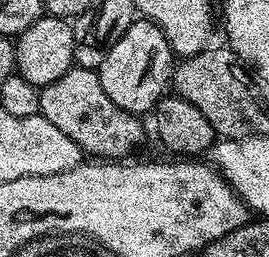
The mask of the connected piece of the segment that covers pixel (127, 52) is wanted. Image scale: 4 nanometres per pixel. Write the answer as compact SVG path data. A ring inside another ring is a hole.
M138 19L131 23L131 27L127 27L123 39L119 39L119 43L107 51L107 59L103 59L99 76L103 91L107 91L115 107L123 107L123 111L128 113L146 115L152 114L157 102L166 96L174 72L175 54L163 31L154 21Z

